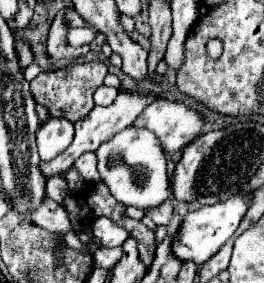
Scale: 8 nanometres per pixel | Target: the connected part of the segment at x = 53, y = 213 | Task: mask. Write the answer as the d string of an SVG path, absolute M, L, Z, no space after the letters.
M50 198L44 200L44 204L36 212L32 212L32 222L48 232L56 232L62 236L72 230L72 222L70 222L66 210Z

